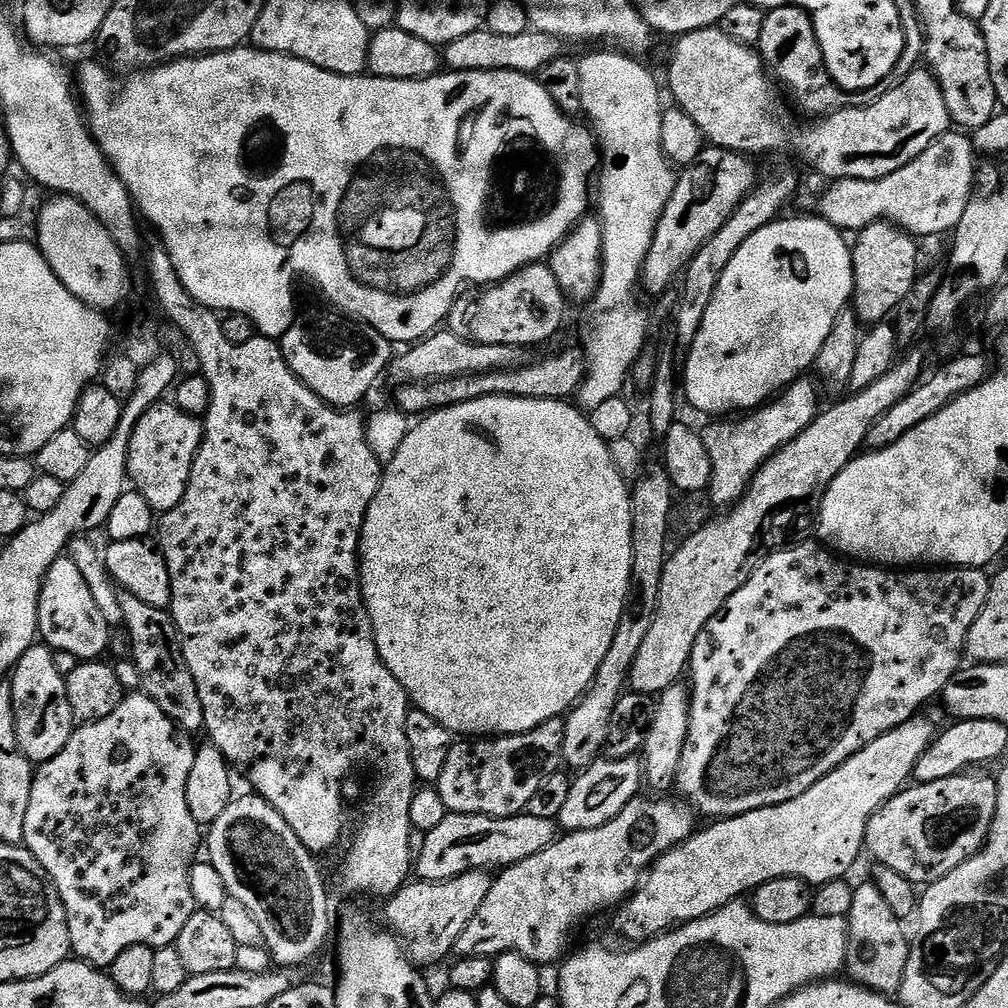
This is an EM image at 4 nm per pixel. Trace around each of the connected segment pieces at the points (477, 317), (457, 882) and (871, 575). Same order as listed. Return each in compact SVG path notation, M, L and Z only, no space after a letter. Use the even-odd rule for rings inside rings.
M537 262L519 268L512 276L499 280L496 284L481 287L477 296L461 295L450 310L446 321L447 331L458 334L464 340L473 340L475 344L505 344L523 348L532 344L544 344L564 324L564 304L566 297L558 286L558 278L554 278L551 267L547 263Z
M484 870L449 880L413 879L387 897L385 904L388 905L384 908L387 927L398 937L409 960L427 970L431 964L440 964L448 955L453 955L462 930L470 926L470 918L478 914L478 906L486 902L492 882L493 877Z
M816 542L794 544L768 556L756 567L754 574L750 574L746 586L736 591L727 600L726 606L722 606L722 610L718 610L718 614L714 614L714 618L706 622L702 634L698 634L698 642L694 642L690 665L690 726L676 772L675 791L680 791L681 793L677 793L701 817L712 816L708 818L741 816L747 812L790 802L790 798L798 798L798 794L806 794L806 790L810 790L814 782L830 774L838 765L846 762L854 753L877 740L882 734L911 720L923 709L920 707L927 700L932 700L935 696L937 699L943 693L945 686L962 667L960 659L965 659L966 656L970 626L974 626L978 614L982 614L986 606L986 598L992 585L989 573L986 573L984 568L951 566L899 572L867 562L849 562Z

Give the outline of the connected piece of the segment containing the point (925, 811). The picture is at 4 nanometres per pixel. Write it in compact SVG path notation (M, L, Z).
M969 770L959 776L942 778L942 782L913 783L886 801L868 819L864 847L875 863L889 867L914 886L937 884L950 870L962 866L986 842L994 810L998 807L995 779L975 776Z

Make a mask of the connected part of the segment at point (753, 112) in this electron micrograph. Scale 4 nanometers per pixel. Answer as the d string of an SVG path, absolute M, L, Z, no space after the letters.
M718 26L687 32L675 44L672 61L668 64L667 91L668 88L672 91L676 99L673 100L675 107L697 123L705 141L709 145L725 148L727 152L780 152L788 147L810 167L817 168L825 176L825 181L846 178L877 180L886 174L894 174L894 170L902 170L906 162L918 158L926 146L930 146L939 136L945 136L953 127L952 116L946 110L946 98L942 98L940 83L928 70L910 73L900 84L892 84L889 92L881 91L876 100L866 106L837 108L821 115L816 120L817 124L795 124L788 113L789 105L780 101L781 93L753 45L734 42L734 38L727 36Z

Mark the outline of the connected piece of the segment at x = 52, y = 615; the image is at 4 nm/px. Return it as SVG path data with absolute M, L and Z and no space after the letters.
M61 558L54 562L54 566L50 566L40 591L38 626L39 639L53 652L66 651L74 654L74 658L80 662L98 660L105 655L103 652L108 648L110 626L106 618L102 618L102 610L98 610L98 605L90 595L86 578L82 578L72 560Z

